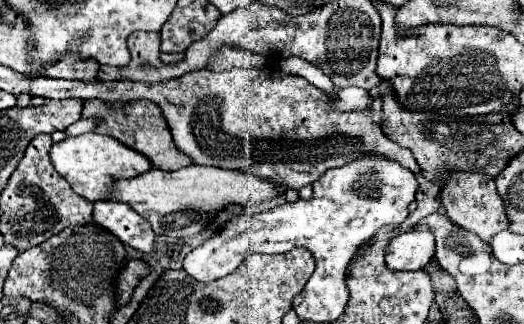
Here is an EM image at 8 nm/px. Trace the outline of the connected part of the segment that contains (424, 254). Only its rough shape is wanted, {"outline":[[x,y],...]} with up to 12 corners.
{"outline":[[431,232],[391,240],[391,270],[421,270],[435,254]]}

